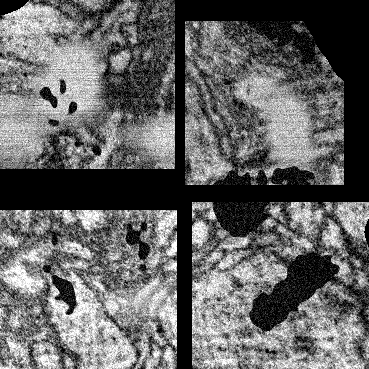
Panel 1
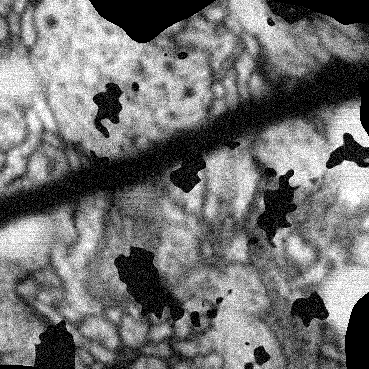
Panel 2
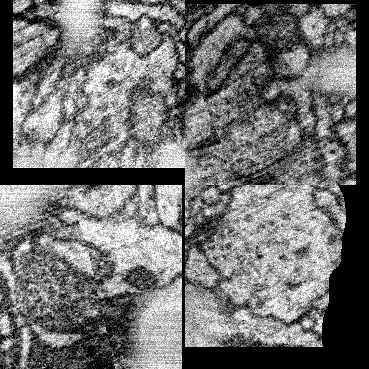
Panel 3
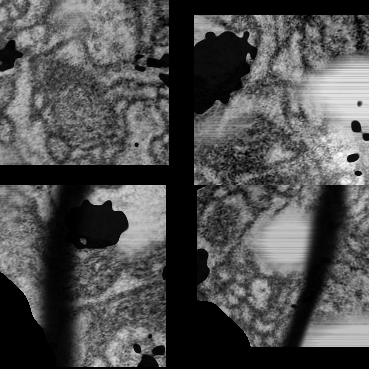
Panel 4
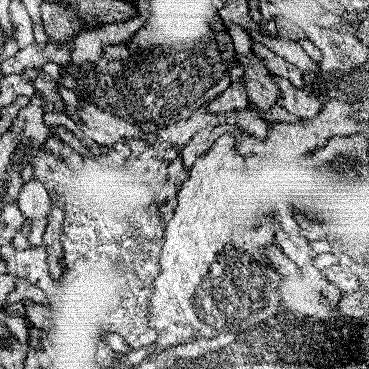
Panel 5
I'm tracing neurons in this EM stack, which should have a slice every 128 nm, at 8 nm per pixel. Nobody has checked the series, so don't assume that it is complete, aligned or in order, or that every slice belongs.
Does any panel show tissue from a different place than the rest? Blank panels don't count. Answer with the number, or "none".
none

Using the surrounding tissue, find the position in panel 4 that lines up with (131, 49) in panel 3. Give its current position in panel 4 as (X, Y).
(146, 160)

